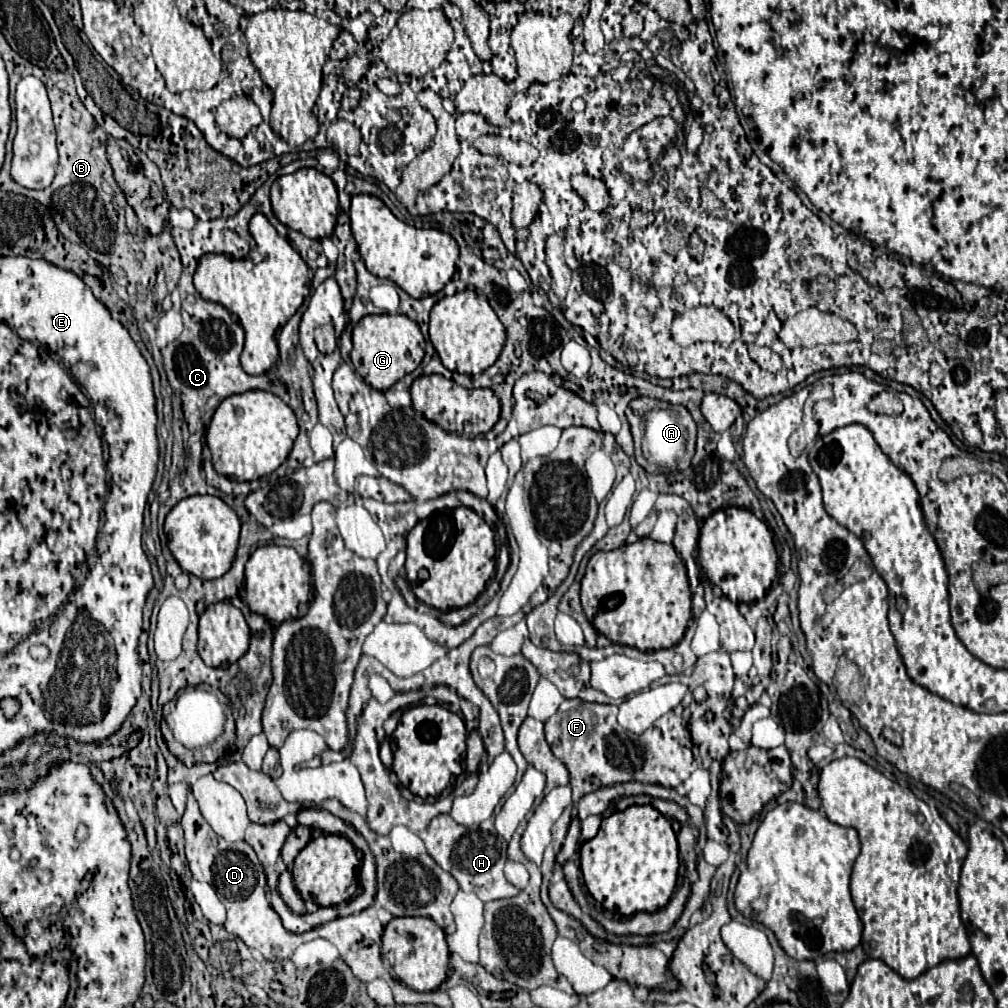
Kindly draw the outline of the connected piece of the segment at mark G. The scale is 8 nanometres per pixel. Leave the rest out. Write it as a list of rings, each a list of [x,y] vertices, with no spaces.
[[[365,315],[353,329],[351,361],[355,371],[377,391],[385,391],[415,371],[425,355],[425,337],[415,321],[405,315]]]

